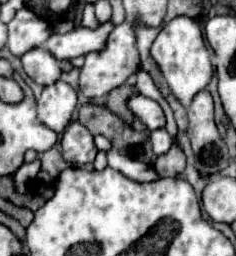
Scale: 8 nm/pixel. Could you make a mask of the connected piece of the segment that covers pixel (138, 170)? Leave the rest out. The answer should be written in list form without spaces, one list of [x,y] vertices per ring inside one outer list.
[[[111,148],[107,152],[107,158],[109,158],[111,168],[123,172],[127,178],[131,178],[135,182],[155,182],[155,180],[159,180],[159,174],[155,174],[153,166],[147,166],[143,162],[135,162],[135,160],[119,154],[115,148]]]

